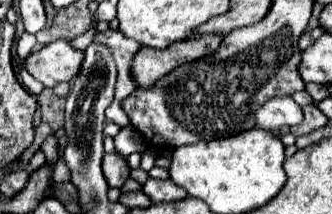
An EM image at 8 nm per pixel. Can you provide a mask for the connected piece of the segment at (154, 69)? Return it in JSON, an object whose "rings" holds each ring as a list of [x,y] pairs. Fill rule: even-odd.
{"rings":[[[203,35],[203,37],[177,41],[167,49],[143,47],[133,59],[133,69],[131,69],[133,79],[137,87],[151,87],[171,69],[217,51],[219,43],[221,43],[219,35]]]}

